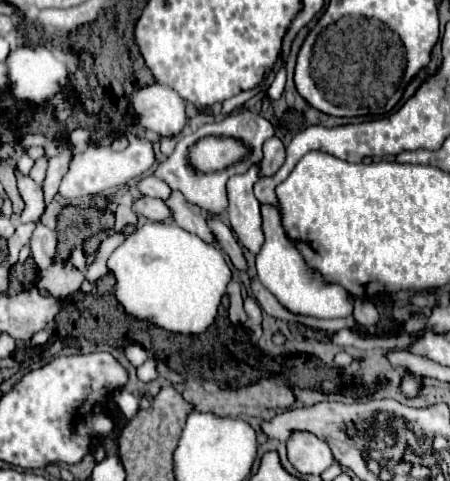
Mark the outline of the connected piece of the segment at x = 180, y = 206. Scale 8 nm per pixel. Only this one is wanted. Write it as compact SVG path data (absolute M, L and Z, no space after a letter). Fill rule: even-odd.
M172 190L172 194L164 202L170 208L172 218L178 226L182 226L188 232L198 234L206 242L216 244L216 240L214 240L214 236L206 224L206 216L202 216L202 210L196 204L190 204L178 190Z

